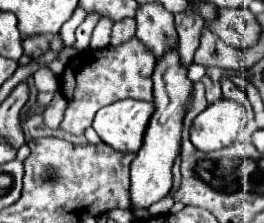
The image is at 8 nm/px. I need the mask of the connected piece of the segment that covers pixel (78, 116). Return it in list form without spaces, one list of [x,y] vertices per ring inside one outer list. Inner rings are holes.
[[[131,38],[119,46],[107,46],[105,50],[85,50],[79,52],[71,64],[65,66],[61,74],[61,92],[67,98],[67,110],[61,122],[61,130],[83,136],[83,132],[93,124],[93,118],[101,106],[113,104],[123,98],[153,100],[153,74],[155,54],[139,40]]]

